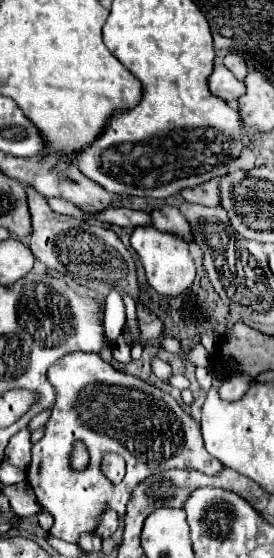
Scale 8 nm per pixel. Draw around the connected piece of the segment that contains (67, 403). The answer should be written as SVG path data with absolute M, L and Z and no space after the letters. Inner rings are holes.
M72 352L48 368L48 380L56 388L56 404L46 422L44 438L32 448L28 484L40 506L54 516L50 534L60 540L76 542L82 532L94 532L96 518L106 506L116 510L122 518L136 484L142 484L142 480L156 472L188 468L212 476L222 470L222 464L204 450L200 426L170 394L144 380L140 380L140 430L132 430L132 378L136 376L114 370L92 352ZM74 440L82 440L90 452L90 466L84 472L74 472L66 462ZM104 452L116 452L126 460L126 476L118 486L108 482L100 472L100 458L104 458Z

